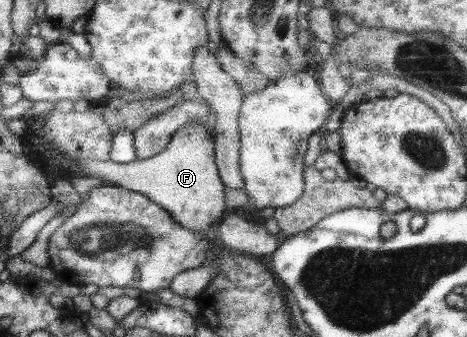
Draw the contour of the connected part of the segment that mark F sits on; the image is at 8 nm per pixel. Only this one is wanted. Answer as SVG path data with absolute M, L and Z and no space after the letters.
M189 121L173 132L169 143L159 153L129 163L95 159L71 161L50 148L40 150L39 153L42 163L59 166L61 172L67 172L68 177L99 177L101 181L111 182L111 185L149 198L149 201L164 209L181 227L189 231L205 231L211 234L213 226L228 212L224 203L224 185L214 162L213 140L213 132L205 125Z

